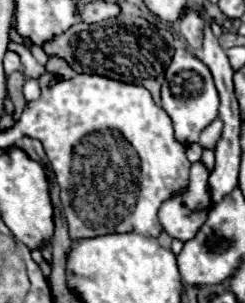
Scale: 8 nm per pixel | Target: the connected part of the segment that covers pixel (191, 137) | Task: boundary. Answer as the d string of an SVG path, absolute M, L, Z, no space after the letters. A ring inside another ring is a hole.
M179 47L173 55L171 65L165 71L165 83L161 87L163 109L175 125L175 137L183 143L199 141L199 133L219 115L219 95L207 65L195 57L189 49Z

